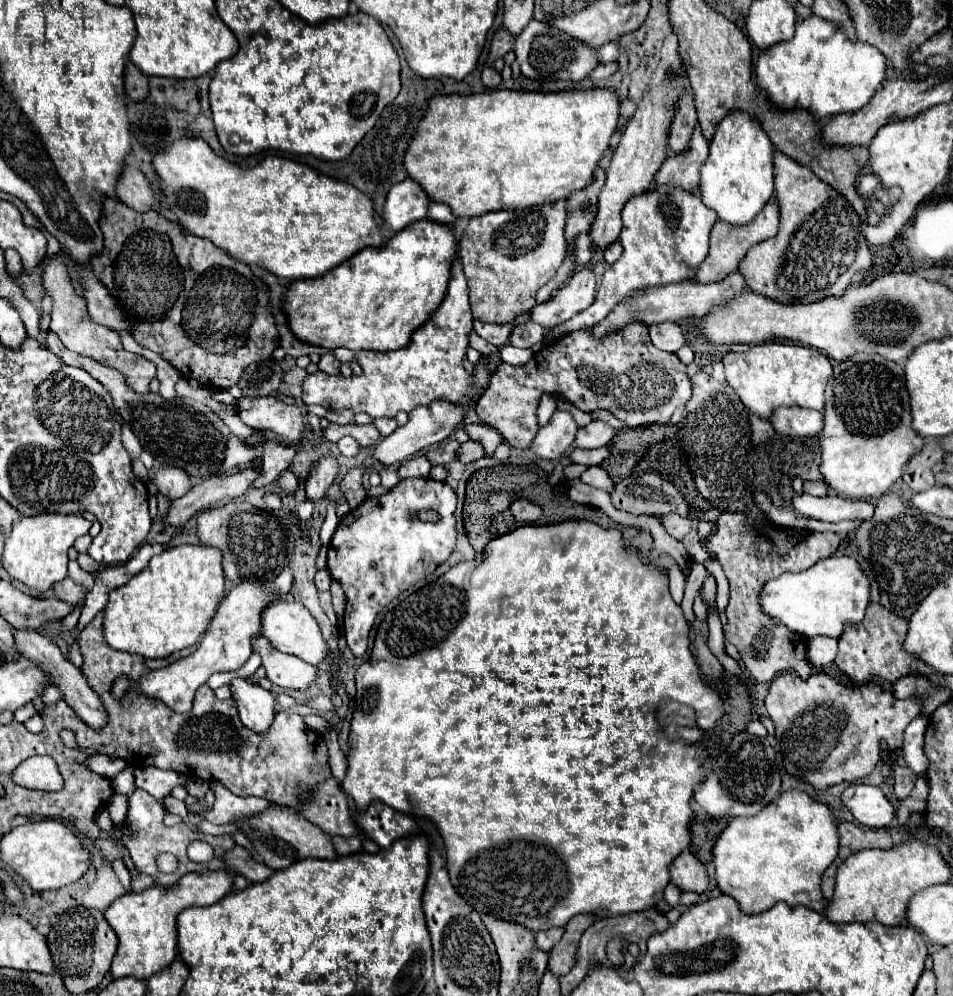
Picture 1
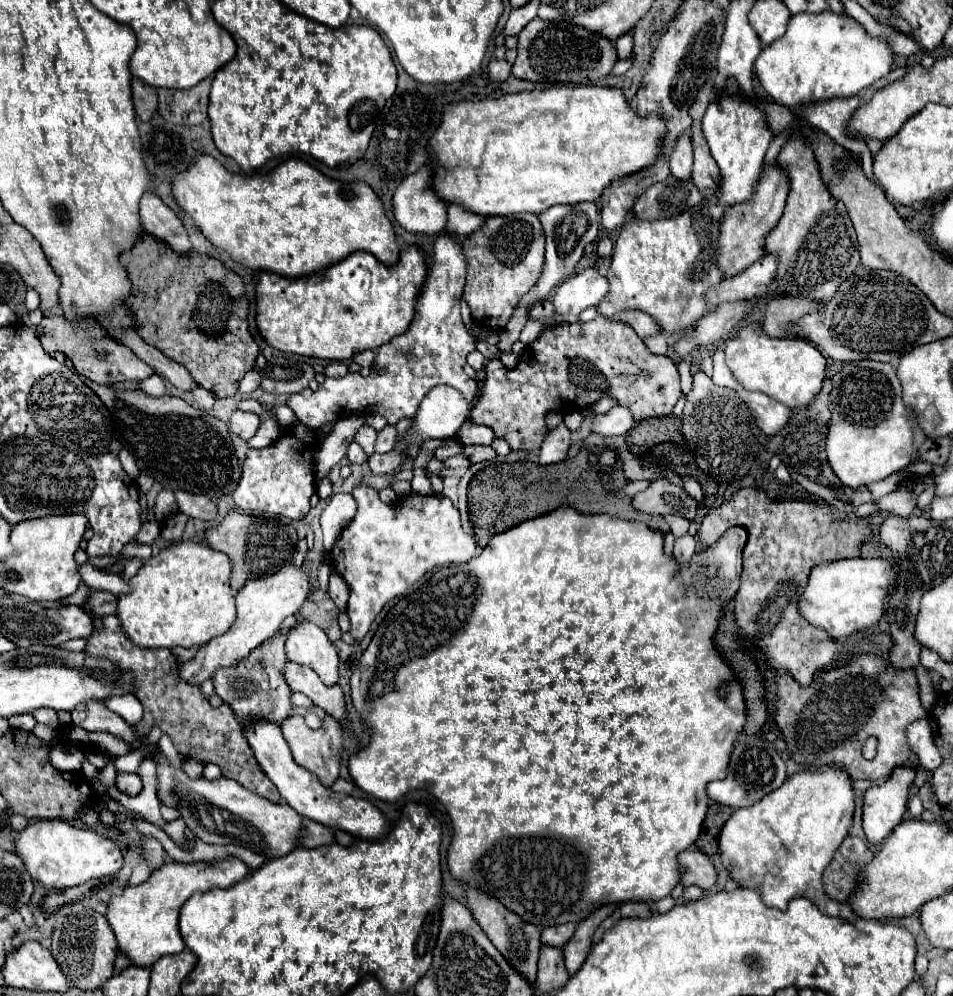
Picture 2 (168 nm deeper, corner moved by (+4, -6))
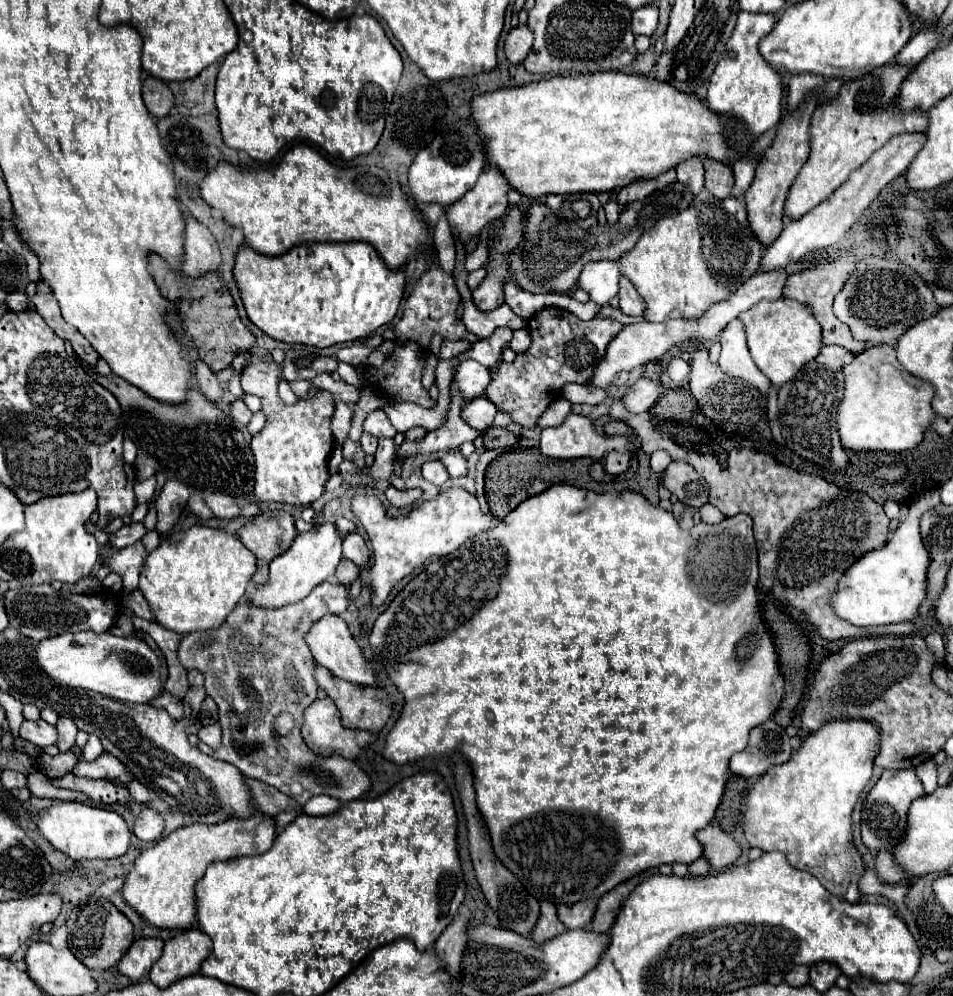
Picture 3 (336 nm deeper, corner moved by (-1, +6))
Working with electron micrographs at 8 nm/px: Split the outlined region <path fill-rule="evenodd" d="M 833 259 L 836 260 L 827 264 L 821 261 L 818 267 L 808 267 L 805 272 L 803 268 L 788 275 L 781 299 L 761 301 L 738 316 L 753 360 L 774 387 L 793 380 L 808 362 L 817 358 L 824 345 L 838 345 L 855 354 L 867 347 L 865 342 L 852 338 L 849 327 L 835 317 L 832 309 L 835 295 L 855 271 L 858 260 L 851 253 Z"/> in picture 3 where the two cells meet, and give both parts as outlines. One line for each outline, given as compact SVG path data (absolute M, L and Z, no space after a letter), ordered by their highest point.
M840 254L833 257L833 262L821 261L818 267L808 267L809 270L801 269L792 275L788 275L787 281L782 291L782 298L794 300L794 302L801 304L802 307L807 307L812 312L814 319L821 325L822 329L822 343L824 345L838 345L846 348L850 352L860 354L866 349L865 342L857 341L852 338L849 327L842 324L832 309L835 295L841 291L842 285L845 285L851 273L855 271L858 266L858 260L849 254Z
M781 298L775 301L761 301L741 313L738 320L745 329L753 360L774 387L781 387L793 380L808 362L817 358L824 346L821 325L814 319L809 308L802 307L794 300Z

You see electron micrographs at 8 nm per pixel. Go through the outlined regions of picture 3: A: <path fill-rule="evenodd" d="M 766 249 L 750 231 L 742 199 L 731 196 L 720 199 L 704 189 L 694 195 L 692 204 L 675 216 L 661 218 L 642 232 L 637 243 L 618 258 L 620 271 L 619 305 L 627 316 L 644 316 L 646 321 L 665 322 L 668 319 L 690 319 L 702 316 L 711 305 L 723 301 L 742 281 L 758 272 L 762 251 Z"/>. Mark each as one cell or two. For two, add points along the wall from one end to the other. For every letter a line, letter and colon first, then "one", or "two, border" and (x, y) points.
A: two, border (620, 277), (623, 276), (644, 300), (644, 315)

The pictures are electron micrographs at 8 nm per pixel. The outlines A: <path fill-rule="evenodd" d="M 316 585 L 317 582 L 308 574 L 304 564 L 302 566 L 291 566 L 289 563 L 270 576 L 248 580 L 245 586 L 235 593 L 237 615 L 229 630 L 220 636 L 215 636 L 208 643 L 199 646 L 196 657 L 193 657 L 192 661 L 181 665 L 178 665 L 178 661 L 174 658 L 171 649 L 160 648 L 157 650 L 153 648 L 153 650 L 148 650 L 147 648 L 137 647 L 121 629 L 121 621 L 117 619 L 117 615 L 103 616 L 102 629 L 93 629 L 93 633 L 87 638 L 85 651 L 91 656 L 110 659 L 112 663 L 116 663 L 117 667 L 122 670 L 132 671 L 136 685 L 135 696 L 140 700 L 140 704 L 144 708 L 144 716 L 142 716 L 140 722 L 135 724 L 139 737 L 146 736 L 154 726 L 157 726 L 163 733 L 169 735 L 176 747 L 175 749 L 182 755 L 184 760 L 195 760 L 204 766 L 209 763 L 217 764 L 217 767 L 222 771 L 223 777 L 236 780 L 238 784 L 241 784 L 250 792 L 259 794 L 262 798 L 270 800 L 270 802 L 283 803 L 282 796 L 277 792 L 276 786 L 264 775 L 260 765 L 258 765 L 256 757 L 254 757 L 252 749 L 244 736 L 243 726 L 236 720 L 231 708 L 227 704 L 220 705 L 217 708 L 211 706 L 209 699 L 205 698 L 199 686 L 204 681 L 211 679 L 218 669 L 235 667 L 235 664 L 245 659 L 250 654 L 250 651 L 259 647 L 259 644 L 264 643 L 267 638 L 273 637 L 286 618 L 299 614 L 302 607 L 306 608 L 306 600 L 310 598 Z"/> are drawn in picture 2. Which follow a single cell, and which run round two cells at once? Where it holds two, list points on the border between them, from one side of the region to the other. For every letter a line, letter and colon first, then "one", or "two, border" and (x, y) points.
A: two, border (179, 665), (179, 677), (183, 681), (198, 686)

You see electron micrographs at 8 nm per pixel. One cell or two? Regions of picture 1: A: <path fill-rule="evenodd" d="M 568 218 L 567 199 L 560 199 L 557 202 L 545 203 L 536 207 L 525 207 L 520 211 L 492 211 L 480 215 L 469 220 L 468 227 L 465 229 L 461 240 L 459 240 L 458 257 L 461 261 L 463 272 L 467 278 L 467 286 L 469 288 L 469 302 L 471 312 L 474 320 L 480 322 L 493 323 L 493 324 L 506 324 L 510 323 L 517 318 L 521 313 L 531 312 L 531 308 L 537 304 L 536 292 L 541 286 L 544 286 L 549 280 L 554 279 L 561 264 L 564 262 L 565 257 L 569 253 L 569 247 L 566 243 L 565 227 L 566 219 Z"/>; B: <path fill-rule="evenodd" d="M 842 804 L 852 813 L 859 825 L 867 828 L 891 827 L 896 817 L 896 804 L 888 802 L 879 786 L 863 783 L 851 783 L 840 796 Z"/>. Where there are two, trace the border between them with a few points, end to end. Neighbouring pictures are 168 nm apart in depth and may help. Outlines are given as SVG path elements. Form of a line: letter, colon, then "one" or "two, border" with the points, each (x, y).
A: one
B: one

